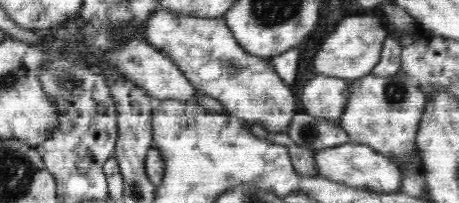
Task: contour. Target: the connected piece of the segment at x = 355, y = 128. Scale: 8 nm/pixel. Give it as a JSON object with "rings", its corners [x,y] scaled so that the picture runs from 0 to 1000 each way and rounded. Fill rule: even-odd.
{"rings":[[[869,355],[843,379],[804,360],[763,394],[763,443],[754,542],[739,576],[736,611],[760,660],[765,700],[800,709],[876,823],[885,823],[895,783],[913,778],[906,675],[932,483],[908,424],[904,384]]]}

